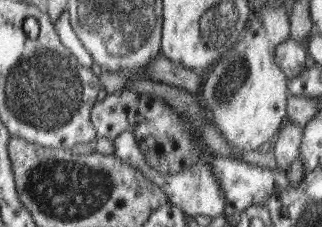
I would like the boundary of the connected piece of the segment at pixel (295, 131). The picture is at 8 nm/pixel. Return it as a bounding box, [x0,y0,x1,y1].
[274,122,303,171]

